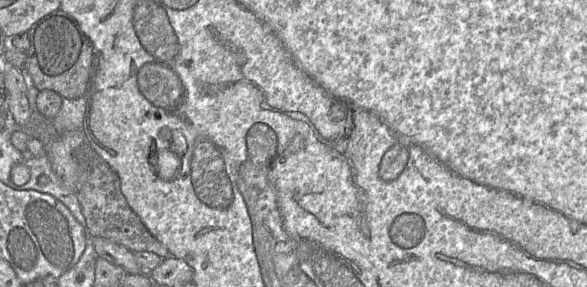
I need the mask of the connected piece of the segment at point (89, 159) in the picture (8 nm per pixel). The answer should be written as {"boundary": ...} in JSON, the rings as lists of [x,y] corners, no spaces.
{"boundary":[[[84,144],[73,153],[79,166],[80,185],[77,198],[81,205],[89,237],[102,237],[122,245],[132,252],[153,252],[165,259],[170,256],[163,246],[144,226],[140,218],[130,208],[121,191],[120,178],[117,173],[100,157],[90,144]]]}

